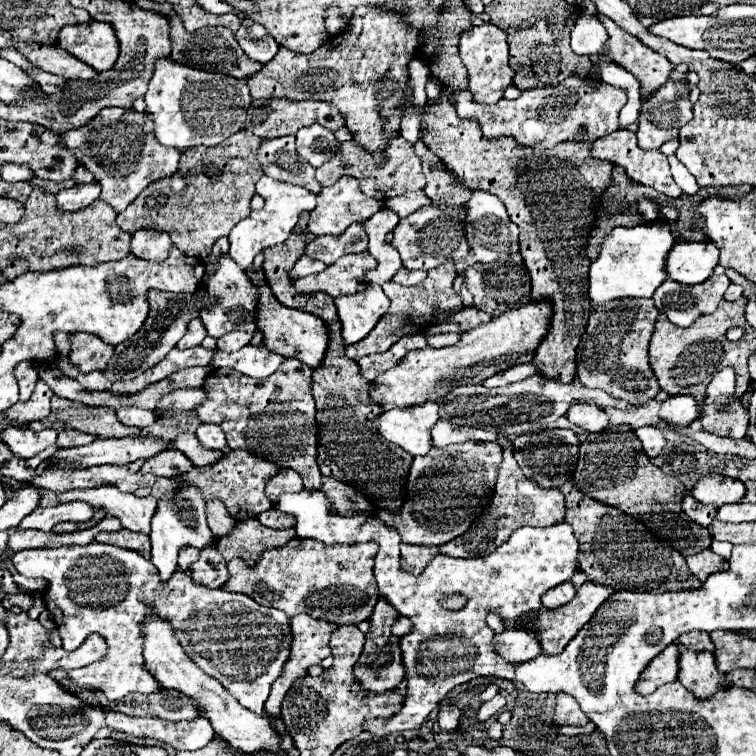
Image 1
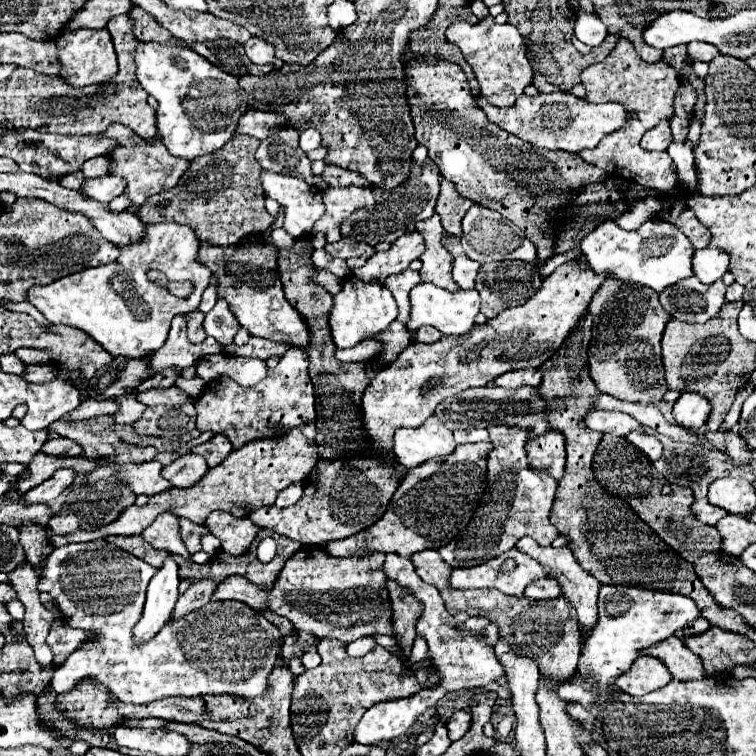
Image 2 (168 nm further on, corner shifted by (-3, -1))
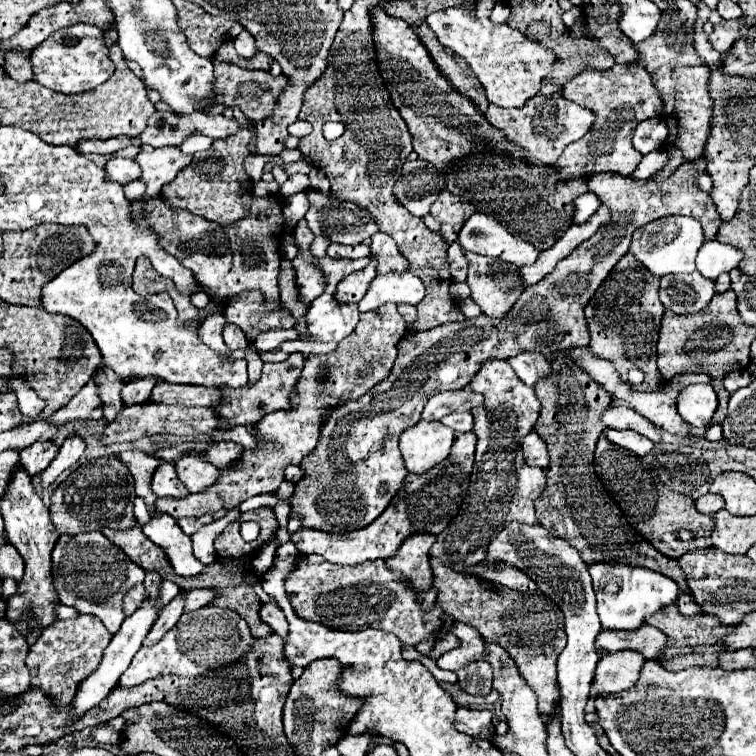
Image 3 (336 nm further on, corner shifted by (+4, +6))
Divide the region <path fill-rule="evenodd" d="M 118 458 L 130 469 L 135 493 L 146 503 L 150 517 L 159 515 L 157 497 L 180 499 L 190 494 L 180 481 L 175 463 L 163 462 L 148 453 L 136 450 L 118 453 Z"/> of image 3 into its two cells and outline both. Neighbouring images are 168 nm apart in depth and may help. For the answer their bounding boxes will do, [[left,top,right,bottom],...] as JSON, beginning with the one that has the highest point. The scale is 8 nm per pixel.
[[118,450,161,517],[152,462,190,498]]

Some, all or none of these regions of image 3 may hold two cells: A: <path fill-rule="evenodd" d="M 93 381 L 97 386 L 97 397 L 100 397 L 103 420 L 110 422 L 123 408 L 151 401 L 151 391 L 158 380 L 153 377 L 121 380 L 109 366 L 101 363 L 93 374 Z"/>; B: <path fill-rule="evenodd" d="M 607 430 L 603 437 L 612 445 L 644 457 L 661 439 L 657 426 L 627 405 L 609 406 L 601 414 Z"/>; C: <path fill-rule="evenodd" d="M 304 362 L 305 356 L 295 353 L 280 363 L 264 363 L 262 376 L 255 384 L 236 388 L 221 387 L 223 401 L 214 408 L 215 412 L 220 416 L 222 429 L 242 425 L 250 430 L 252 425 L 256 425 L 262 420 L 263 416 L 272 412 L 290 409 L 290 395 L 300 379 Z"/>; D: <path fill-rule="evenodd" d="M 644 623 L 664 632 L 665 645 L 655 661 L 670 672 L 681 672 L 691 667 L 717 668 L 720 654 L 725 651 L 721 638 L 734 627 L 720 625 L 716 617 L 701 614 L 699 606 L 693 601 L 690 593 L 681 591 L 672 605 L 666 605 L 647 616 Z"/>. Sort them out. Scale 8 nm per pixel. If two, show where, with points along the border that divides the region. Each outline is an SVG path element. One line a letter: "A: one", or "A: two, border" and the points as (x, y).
A: two, border (127, 380), (120, 391), (121, 401), (125, 406)
B: two, border (607, 429), (631, 429), (641, 433), (655, 444)
C: one
D: two, border (672, 603), (684, 615), (689, 616), (700, 613)

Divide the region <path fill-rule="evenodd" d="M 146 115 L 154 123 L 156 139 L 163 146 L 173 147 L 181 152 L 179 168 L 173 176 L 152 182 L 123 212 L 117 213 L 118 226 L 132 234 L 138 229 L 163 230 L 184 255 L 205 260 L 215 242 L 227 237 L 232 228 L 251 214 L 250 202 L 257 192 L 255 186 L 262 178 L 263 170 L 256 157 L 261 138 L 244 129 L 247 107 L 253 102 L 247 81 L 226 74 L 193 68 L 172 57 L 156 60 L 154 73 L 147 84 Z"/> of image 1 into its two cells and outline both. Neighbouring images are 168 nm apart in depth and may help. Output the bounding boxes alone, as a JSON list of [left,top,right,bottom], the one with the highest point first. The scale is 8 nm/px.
[[143,57,253,153],[117,129,263,260]]

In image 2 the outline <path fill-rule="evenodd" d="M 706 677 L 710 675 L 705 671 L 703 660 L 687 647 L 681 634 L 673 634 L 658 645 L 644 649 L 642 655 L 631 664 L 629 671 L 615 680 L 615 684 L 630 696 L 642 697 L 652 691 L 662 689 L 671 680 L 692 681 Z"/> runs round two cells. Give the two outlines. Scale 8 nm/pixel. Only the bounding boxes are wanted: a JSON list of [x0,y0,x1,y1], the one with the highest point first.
[[642,634,710,681],[615,654,671,697]]

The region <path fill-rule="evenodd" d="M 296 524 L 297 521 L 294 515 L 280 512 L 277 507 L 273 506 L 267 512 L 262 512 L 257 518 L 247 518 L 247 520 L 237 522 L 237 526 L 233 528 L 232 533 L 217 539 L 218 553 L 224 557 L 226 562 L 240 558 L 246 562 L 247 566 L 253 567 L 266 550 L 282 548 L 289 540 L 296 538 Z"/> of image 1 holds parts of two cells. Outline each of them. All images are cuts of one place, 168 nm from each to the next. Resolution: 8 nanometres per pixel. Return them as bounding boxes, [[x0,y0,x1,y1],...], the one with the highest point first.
[[257,507,297,530],[216,518,296,567]]

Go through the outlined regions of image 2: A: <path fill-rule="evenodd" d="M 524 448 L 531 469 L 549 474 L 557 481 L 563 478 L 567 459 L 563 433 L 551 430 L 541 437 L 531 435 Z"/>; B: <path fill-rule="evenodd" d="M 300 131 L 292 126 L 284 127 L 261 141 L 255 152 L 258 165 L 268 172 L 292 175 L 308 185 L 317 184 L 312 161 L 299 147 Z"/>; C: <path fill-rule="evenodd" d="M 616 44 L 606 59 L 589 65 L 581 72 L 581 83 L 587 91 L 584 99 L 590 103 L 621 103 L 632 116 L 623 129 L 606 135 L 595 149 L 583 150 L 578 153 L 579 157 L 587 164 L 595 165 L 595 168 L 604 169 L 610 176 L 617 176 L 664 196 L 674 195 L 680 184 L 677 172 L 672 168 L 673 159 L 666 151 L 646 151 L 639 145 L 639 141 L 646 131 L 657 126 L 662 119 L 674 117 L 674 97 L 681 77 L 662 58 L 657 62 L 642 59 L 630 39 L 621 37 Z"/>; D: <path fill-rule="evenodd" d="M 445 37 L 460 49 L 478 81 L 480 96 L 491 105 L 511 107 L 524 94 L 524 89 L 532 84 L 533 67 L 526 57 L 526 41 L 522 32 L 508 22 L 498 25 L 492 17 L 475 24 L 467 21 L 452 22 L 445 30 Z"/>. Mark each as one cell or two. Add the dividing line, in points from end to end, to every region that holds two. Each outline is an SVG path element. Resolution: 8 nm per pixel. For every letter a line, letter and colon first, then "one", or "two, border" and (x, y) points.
A: one
B: one
C: one
D: one

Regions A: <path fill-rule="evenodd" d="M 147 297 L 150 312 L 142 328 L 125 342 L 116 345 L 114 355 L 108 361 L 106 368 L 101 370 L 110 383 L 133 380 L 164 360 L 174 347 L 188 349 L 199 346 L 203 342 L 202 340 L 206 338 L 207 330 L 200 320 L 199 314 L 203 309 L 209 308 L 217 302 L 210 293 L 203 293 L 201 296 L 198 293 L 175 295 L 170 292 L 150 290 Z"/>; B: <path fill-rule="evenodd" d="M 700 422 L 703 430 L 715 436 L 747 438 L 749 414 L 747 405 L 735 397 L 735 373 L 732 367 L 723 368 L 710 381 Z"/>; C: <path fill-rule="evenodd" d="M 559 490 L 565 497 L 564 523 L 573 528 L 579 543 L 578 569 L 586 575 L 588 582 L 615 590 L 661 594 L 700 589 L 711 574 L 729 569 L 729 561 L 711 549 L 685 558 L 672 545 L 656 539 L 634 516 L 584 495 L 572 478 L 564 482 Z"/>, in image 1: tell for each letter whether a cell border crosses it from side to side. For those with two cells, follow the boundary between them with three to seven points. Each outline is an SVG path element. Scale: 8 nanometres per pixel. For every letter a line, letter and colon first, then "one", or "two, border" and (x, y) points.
A: two, border (199, 317), (192, 319), (187, 324), (185, 331), (175, 343), (175, 347)
B: one
C: two, border (687, 558), (687, 567), (702, 582)

